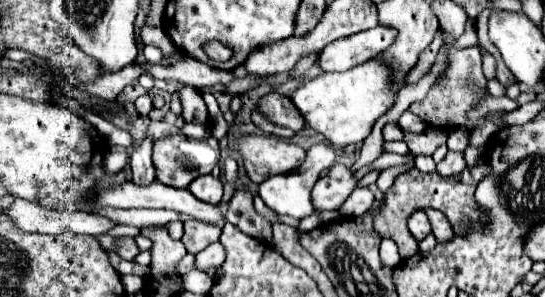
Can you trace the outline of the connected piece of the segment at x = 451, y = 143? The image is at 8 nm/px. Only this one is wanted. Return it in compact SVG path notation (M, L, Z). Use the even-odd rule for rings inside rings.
M454 128L448 136L448 150L458 150L464 152L468 146L468 130L466 128Z

